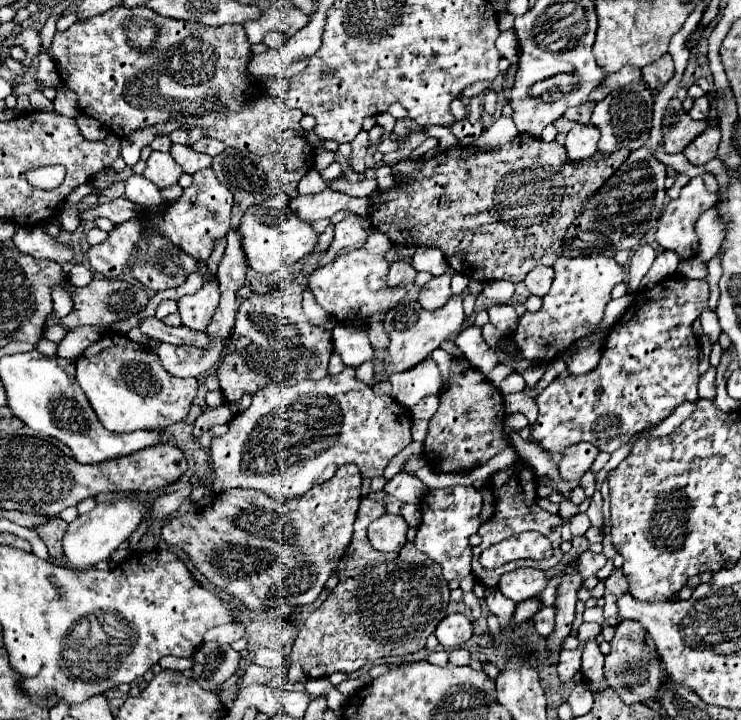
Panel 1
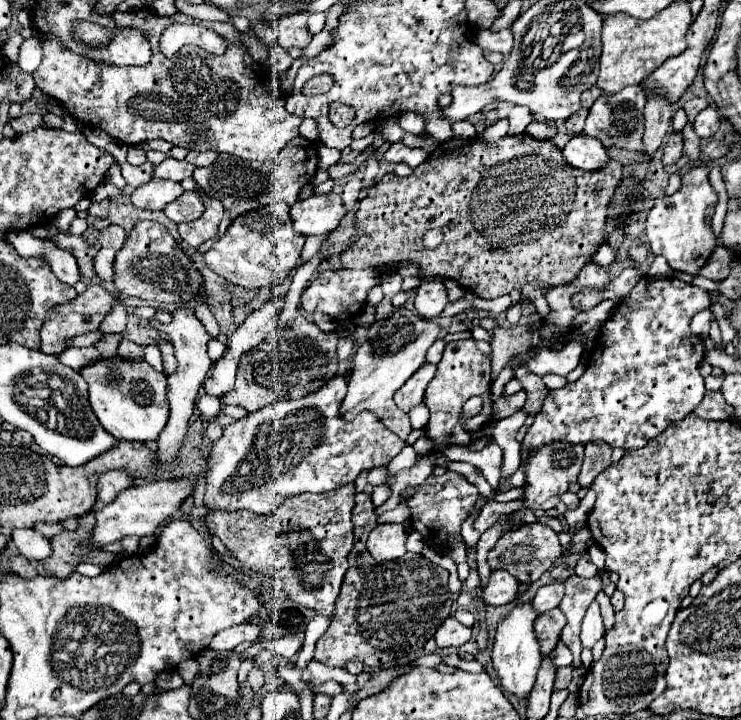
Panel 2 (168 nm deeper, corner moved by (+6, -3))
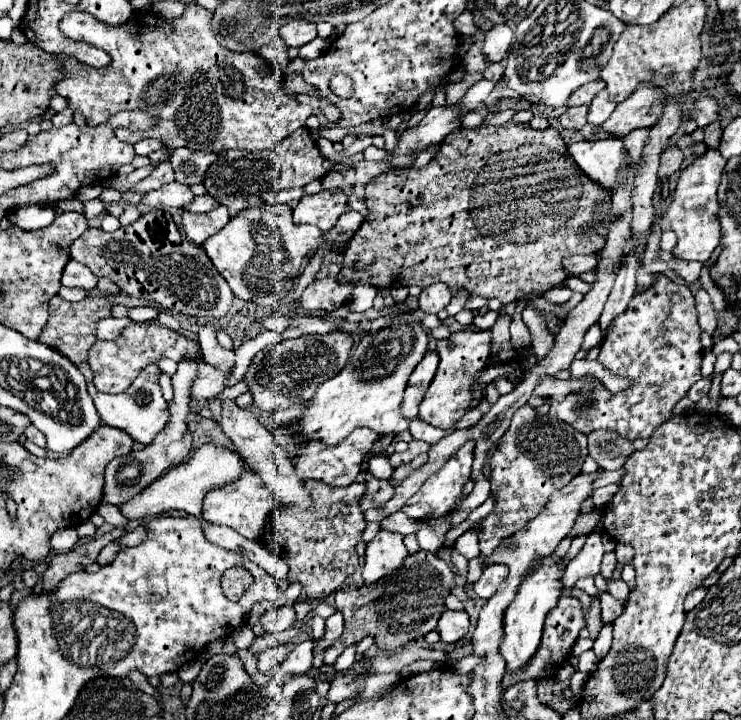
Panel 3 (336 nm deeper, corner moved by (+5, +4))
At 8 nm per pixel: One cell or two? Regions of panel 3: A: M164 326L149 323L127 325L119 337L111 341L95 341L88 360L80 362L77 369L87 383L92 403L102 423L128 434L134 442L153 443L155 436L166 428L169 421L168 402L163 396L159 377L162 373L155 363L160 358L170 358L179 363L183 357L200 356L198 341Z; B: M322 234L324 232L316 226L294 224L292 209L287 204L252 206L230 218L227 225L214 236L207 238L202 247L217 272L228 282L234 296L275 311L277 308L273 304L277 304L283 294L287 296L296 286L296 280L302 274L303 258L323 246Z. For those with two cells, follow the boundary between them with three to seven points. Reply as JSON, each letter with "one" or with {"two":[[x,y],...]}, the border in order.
{"A":{"two":[[87,361],[93,384],[100,391],[109,393],[121,392],[149,363],[154,363]]},"B":"one"}

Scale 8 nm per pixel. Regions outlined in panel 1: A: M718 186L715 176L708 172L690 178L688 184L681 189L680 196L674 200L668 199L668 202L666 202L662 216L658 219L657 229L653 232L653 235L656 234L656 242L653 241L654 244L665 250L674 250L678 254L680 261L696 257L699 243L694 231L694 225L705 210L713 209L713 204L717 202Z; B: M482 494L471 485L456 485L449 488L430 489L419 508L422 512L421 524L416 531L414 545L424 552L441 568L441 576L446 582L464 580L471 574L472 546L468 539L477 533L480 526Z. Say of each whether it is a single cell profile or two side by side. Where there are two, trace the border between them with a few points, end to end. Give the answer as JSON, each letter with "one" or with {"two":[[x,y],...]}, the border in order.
{"A":"one","B":"one"}

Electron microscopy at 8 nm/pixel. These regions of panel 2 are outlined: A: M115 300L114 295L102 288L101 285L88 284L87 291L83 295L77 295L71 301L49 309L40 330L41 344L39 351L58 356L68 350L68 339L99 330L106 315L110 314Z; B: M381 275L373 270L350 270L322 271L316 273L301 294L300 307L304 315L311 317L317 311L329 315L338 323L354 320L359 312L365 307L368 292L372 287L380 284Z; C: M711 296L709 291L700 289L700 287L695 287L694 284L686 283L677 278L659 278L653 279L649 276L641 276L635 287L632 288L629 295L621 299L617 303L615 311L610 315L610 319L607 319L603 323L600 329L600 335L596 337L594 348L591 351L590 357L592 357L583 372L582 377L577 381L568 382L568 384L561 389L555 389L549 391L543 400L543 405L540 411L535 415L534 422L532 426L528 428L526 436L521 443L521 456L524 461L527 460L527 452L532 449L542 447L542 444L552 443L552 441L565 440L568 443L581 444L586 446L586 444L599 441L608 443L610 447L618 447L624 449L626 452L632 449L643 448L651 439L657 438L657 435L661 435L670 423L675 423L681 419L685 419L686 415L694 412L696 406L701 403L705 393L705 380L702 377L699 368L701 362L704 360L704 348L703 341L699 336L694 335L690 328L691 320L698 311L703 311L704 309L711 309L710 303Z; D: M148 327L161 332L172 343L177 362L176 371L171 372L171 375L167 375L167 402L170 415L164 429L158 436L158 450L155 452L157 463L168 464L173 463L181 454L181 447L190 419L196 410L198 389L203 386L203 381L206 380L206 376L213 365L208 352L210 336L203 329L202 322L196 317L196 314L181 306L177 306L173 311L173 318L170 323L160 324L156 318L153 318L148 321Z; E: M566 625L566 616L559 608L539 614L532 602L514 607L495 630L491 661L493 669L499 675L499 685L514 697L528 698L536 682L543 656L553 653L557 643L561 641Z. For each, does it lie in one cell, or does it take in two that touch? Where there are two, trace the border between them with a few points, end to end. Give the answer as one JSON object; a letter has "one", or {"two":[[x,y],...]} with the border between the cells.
{"A":"one","B":"one","C":"one","D":"one","E":{"two":[[539,614],[533,622],[533,628],[539,649],[543,655]]}}

